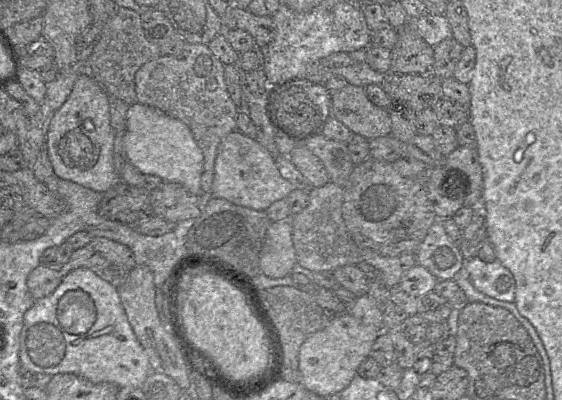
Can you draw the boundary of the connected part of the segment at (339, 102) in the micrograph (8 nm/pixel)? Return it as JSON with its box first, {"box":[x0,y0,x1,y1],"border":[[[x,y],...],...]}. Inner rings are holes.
{"box":[330,84,391,140],"border":[[[347,84],[330,92],[332,117],[345,125],[352,134],[368,140],[391,135],[389,110],[373,104],[365,87]]]}

